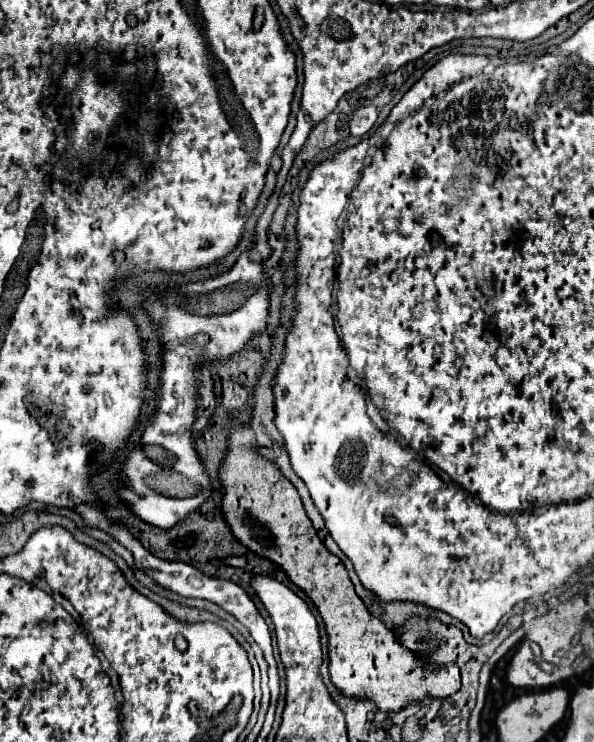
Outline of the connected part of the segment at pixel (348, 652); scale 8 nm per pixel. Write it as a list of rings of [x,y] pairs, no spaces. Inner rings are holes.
[[[235,422],[229,434],[227,452],[219,468],[219,480],[223,486],[221,512],[233,536],[243,546],[281,566],[289,580],[317,606],[329,636],[329,674],[333,686],[337,686],[337,690],[347,698],[375,702],[375,706],[387,714],[399,712],[411,702],[421,702],[425,696],[453,696],[461,688],[459,666],[455,662],[449,662],[447,666],[433,666],[419,660],[413,652],[399,644],[395,634],[379,618],[369,614],[363,600],[355,594],[343,562],[319,540],[295,486],[281,474],[275,462],[257,452],[251,426]],[[247,518],[269,528],[275,538],[275,548],[265,548],[253,538]]]

